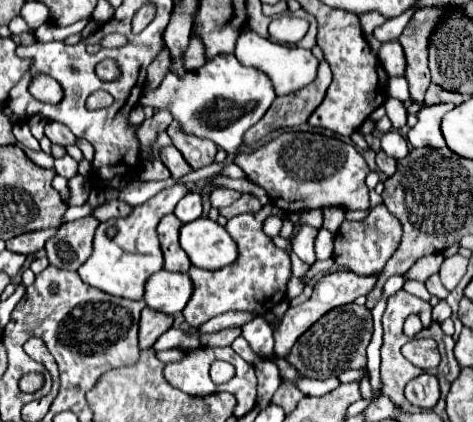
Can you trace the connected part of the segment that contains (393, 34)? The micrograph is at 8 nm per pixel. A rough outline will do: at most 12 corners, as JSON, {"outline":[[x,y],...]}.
{"outline":[[398,16],[376,28],[374,36],[384,40],[398,40],[408,24],[408,16]]}

